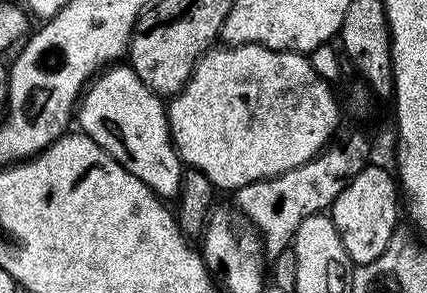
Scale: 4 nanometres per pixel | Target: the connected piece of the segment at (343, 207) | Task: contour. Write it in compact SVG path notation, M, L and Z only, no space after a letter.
M369 163L352 179L337 195L331 204L329 216L333 227L337 227L337 235L341 235L341 243L345 243L345 251L349 255L352 266L373 263L373 259L381 259L381 255L389 247L389 243L397 236L395 229L401 217L401 189L396 178L387 169L375 163Z

